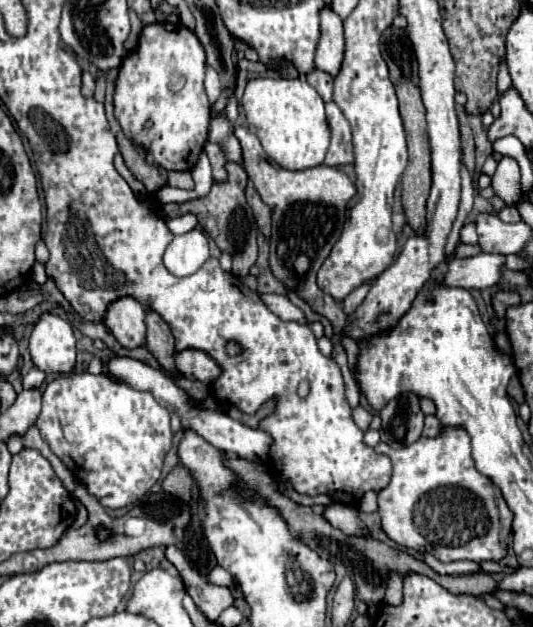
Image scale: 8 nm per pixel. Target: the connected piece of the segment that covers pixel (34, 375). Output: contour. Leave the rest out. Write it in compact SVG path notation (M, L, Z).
M31 368L29 374L23 378L23 388L27 388L27 390L39 388L43 384L43 380L45 380L45 372L41 372L37 368Z

